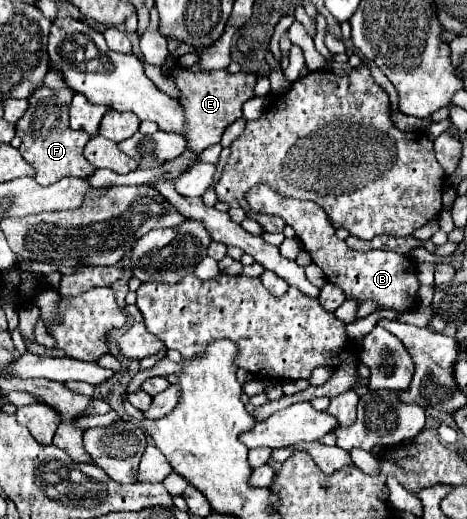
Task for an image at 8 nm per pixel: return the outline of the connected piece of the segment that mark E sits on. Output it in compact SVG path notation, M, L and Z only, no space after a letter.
M177 67L173 71L173 77L177 79L177 87L181 89L181 103L185 109L187 149L197 155L205 151L209 145L219 143L227 125L231 125L241 117L241 107L245 101L253 97L253 87L257 83L255 75L245 75L245 73L229 75L227 71L191 73Z

